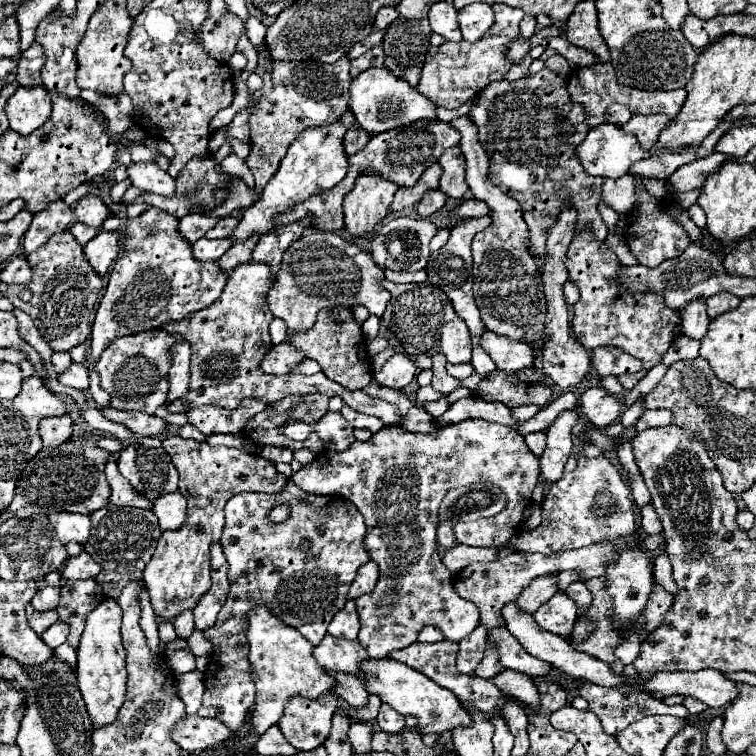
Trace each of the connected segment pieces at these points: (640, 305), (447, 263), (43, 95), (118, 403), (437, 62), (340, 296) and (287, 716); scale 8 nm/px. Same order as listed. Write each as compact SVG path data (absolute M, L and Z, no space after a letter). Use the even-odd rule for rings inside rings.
M585 224L573 236L565 256L565 268L569 270L569 280L577 284L581 298L573 306L571 330L587 350L599 346L615 346L639 358L643 362L643 368L649 370L661 362L663 354L675 340L675 328L681 324L681 316L677 310L665 304L665 298L661 294L655 294L651 290L627 290L625 286L621 286L621 266L623 264L611 252L611 248L595 238L591 224Z
M483 216L483 218L463 218L459 220L453 228L451 228L451 238L449 242L431 254L429 258L429 266L427 266L427 274L429 274L429 282L433 286L439 286L453 302L455 306L455 312L465 320L465 324L469 326L469 332L471 332L471 348L473 348L473 358L471 358L471 364L475 368L477 374L485 376L485 374L491 374L497 366L495 362L489 358L489 354L485 350L481 350L479 346L479 338L481 334L485 332L485 326L479 318L479 310L475 306L475 300L473 300L473 292L471 292L471 286L473 286L473 274L471 274L471 240L477 232L485 230L489 226L489 218Z
M19 86L17 92L5 104L5 114L9 118L9 126L15 132L29 136L49 120L51 94L43 86Z
M161 328L121 336L115 342L111 342L95 364L101 376L101 388L113 396L111 406L117 410L137 410L145 414L153 414L159 406L163 406L169 388L167 378L167 372L171 368L169 348L177 342L181 342L179 334L169 334Z
M493 4L491 8L495 12L495 22L479 42L469 44L459 40L429 48L417 90L429 96L437 106L449 110L459 108L467 100L475 98L489 82L503 80L503 76L509 72L511 62L505 62L505 42L509 42L509 38L519 38L519 22L525 12L507 4Z
M309 230L283 254L277 282L267 294L267 304L273 316L281 318L293 332L313 328L317 312L329 306L355 308L357 304L363 304L371 314L383 316L391 294L381 286L381 280L385 280L383 270L367 252L343 240L335 232Z
M331 692L315 700L293 696L277 726L285 740L297 750L313 750L325 742L331 730L331 716L339 706L339 698Z

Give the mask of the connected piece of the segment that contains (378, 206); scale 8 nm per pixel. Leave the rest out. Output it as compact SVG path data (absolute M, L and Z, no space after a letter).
M365 174L357 178L355 188L345 196L345 228L353 238L369 240L373 228L391 214L391 202L399 186L377 178L377 174Z

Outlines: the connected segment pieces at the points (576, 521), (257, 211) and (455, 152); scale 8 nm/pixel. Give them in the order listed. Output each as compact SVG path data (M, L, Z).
M605 456L599 458L579 458L577 468L563 474L559 482L553 482L547 498L543 500L543 522L531 532L515 534L505 548L519 552L539 552L555 554L569 548L581 548L595 542L613 542L619 538L633 540L635 532L635 506L627 482L621 478L617 466L613 466Z
M347 110L337 122L329 126L317 126L317 128L307 128L303 130L293 144L289 146L285 158L281 160L279 172L269 180L269 184L263 190L261 200L257 200L251 208L245 210L239 226L233 230L235 242L249 238L249 234L265 234L273 228L273 218L297 202L303 202L311 194L319 194L321 190L333 188L337 182L341 182L347 174L347 154L343 150L343 136L345 132L353 126L355 118L353 112Z
M459 146L445 150L445 154L441 156L439 164L443 166L443 176L439 182L439 190L443 194L447 194L449 198L463 198L469 190L467 182L465 182L465 158L459 150Z

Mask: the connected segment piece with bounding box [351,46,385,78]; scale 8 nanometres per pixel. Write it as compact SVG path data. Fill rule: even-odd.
M377 46L377 48L365 52L363 56L351 60L351 76L355 78L357 74L361 74L363 70L367 70L371 66L383 66L383 62L385 62L385 52L381 46Z

